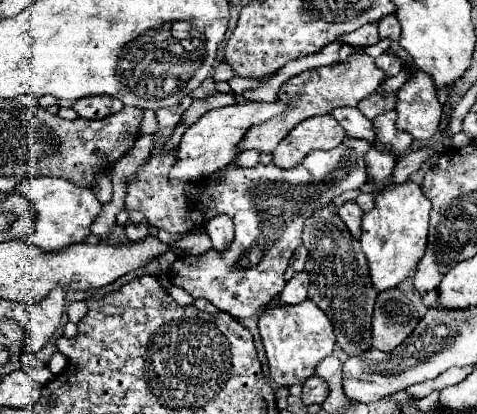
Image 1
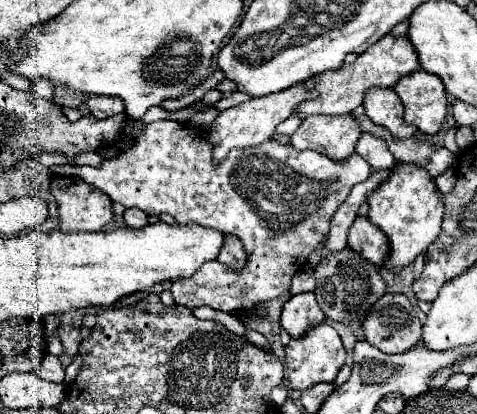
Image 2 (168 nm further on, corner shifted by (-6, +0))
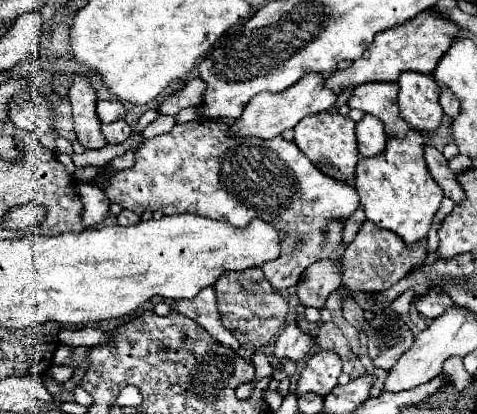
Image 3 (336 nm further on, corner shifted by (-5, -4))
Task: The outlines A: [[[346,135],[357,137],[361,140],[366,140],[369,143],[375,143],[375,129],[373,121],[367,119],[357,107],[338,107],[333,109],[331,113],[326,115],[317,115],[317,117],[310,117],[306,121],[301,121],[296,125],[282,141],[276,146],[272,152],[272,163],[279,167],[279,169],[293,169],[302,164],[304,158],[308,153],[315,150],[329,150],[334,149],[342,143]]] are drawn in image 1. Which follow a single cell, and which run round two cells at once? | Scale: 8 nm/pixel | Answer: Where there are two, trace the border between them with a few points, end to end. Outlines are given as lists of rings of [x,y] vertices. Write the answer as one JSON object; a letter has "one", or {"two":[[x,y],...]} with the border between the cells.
{"A":{"two":[[329,113],[339,124],[347,134]]}}

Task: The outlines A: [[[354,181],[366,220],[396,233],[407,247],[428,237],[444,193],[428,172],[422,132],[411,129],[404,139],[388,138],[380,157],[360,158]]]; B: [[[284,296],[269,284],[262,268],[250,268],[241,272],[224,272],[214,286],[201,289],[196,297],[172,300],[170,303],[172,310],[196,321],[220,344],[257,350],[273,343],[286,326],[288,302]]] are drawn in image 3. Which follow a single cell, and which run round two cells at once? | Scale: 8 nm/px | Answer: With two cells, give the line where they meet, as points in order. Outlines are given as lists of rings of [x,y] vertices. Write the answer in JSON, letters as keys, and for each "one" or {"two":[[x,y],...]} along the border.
{"A":"one","B":{"two":[[214,285],[215,299],[221,323],[233,335],[237,344]]}}

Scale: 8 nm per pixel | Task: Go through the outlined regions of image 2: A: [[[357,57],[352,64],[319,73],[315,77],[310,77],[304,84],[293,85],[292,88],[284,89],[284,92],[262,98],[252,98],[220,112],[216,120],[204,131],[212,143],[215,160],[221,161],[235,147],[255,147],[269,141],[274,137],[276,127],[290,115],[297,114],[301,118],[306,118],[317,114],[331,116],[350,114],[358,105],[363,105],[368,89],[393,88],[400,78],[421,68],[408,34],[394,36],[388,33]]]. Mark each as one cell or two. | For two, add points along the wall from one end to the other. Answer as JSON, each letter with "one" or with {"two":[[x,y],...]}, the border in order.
{"A":{"two":[[302,84],[312,88],[317,94],[314,98],[305,100],[294,111],[295,113]]}}

